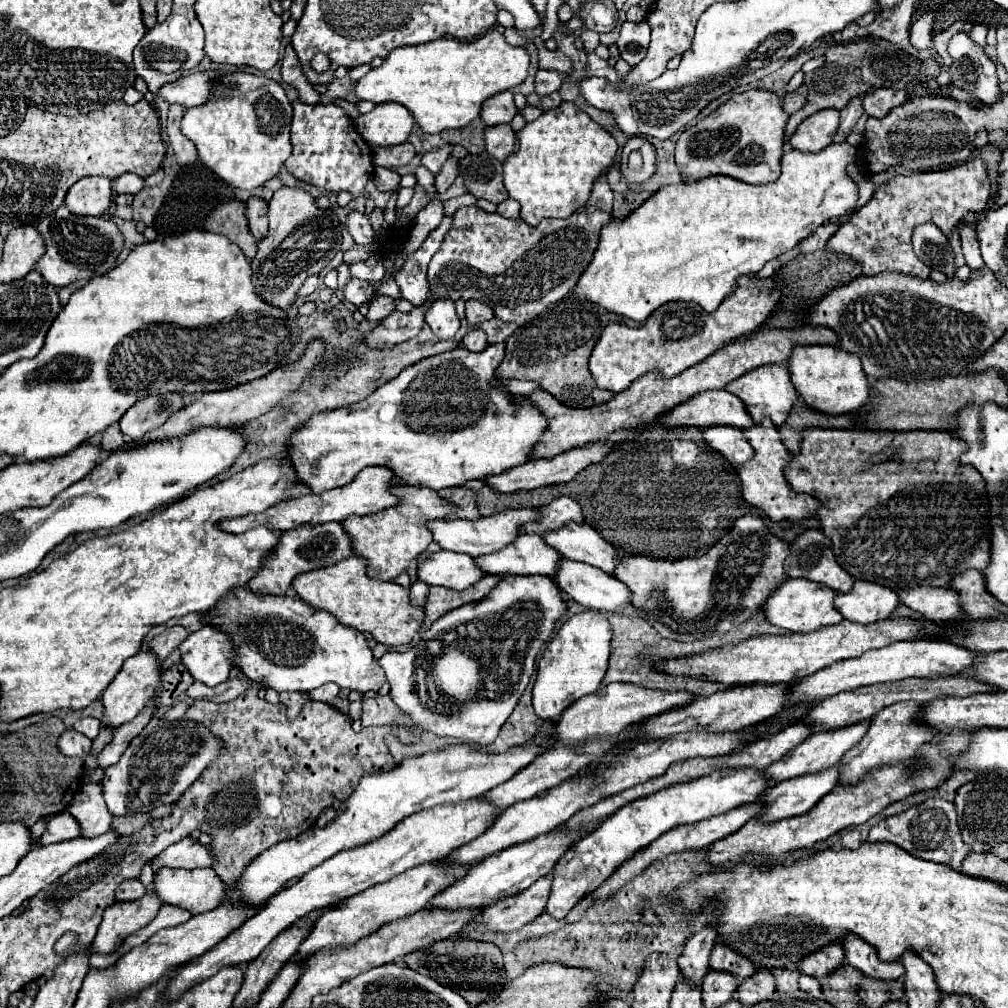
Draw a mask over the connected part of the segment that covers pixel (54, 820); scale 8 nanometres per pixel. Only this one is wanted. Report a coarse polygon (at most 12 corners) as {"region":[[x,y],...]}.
{"region":[[69,812],[49,818],[39,844],[79,838],[79,822]]}

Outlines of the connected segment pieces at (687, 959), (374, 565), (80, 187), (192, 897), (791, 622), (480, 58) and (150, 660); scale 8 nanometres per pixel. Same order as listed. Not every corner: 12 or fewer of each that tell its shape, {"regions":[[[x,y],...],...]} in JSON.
{"regions":[[[707,924],[685,942],[683,976],[701,984],[717,930]],[[395,486],[397,506],[343,528],[367,576],[395,580],[459,510],[429,488]],[[81,178],[65,206],[75,216],[101,216],[111,204],[111,180]],[[213,868],[155,872],[163,904],[191,914],[209,912],[225,898]],[[789,578],[763,604],[789,632],[841,624],[833,588]],[[395,48],[353,92],[403,104],[427,134],[463,128],[527,78],[525,48]],[[143,648],[105,688],[103,724],[121,726],[161,686],[161,662]]]}

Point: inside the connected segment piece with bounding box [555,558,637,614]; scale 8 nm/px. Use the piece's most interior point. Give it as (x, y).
(587, 585)

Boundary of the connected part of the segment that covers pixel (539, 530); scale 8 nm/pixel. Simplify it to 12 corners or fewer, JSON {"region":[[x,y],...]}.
{"region":[[561,496],[543,508],[525,534],[547,534],[585,522],[581,504]]}

